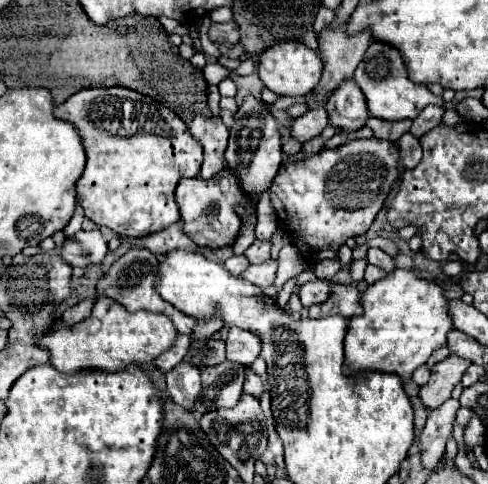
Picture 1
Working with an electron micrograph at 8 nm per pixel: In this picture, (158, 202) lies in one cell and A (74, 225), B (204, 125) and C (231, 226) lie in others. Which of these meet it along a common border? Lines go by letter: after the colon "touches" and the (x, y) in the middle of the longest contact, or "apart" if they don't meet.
A: touches (82, 210)
B: touches (202, 149)
C: touches (174, 194)

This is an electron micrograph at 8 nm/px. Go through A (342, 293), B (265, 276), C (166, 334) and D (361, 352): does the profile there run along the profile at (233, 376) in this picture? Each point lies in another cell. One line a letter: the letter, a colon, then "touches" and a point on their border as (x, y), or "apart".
A: apart
B: apart
C: apart
D: apart

